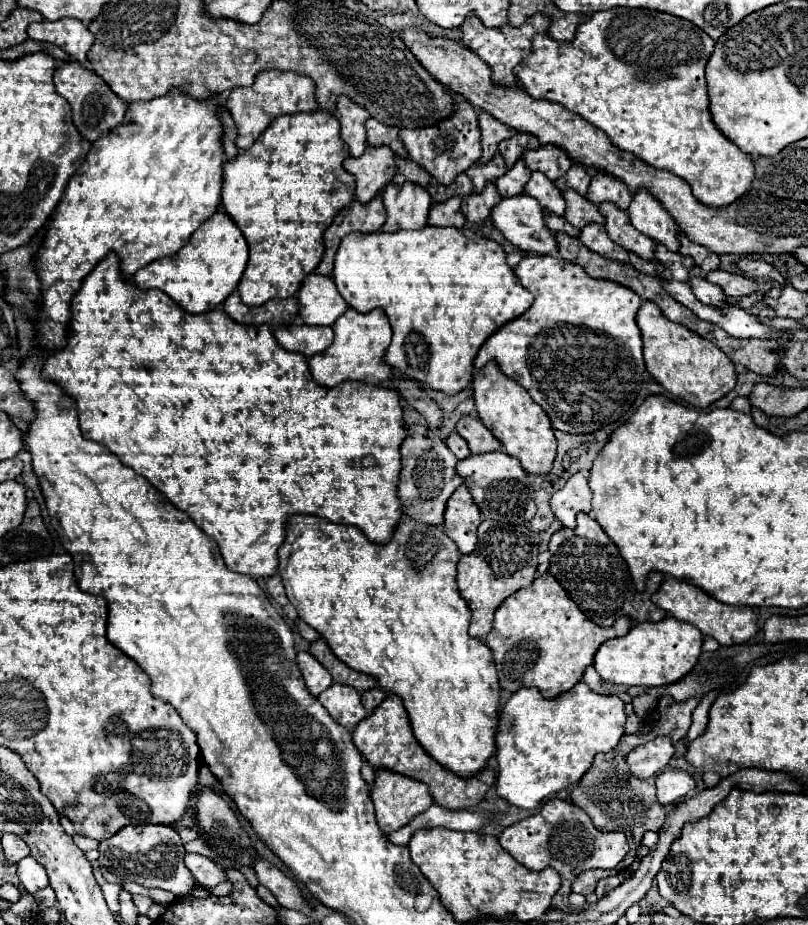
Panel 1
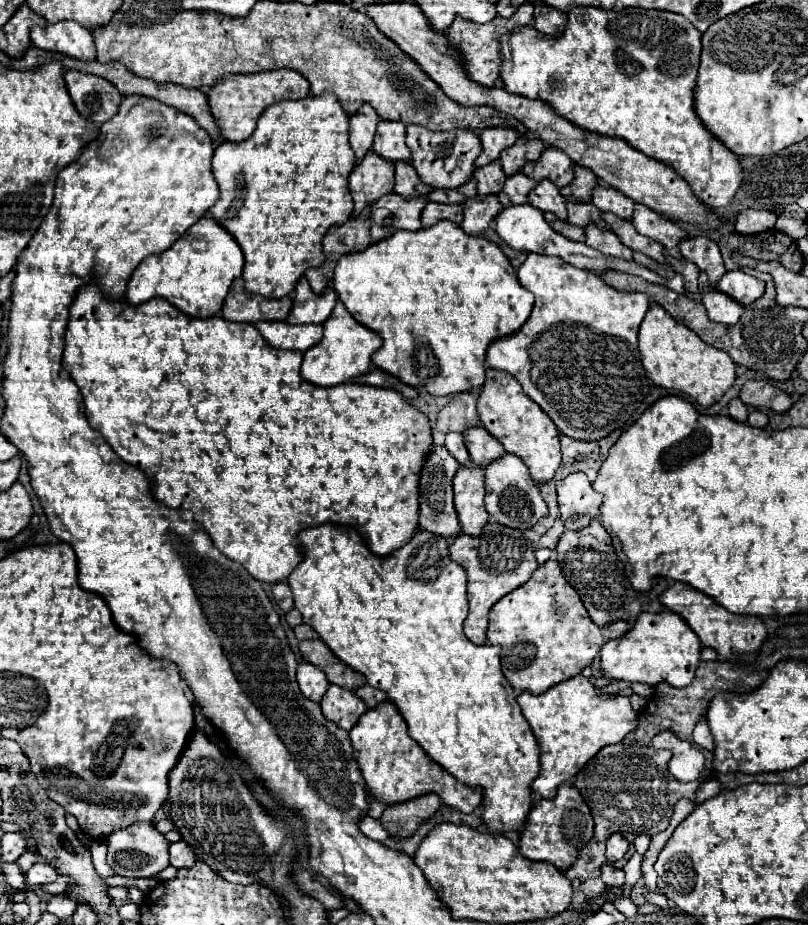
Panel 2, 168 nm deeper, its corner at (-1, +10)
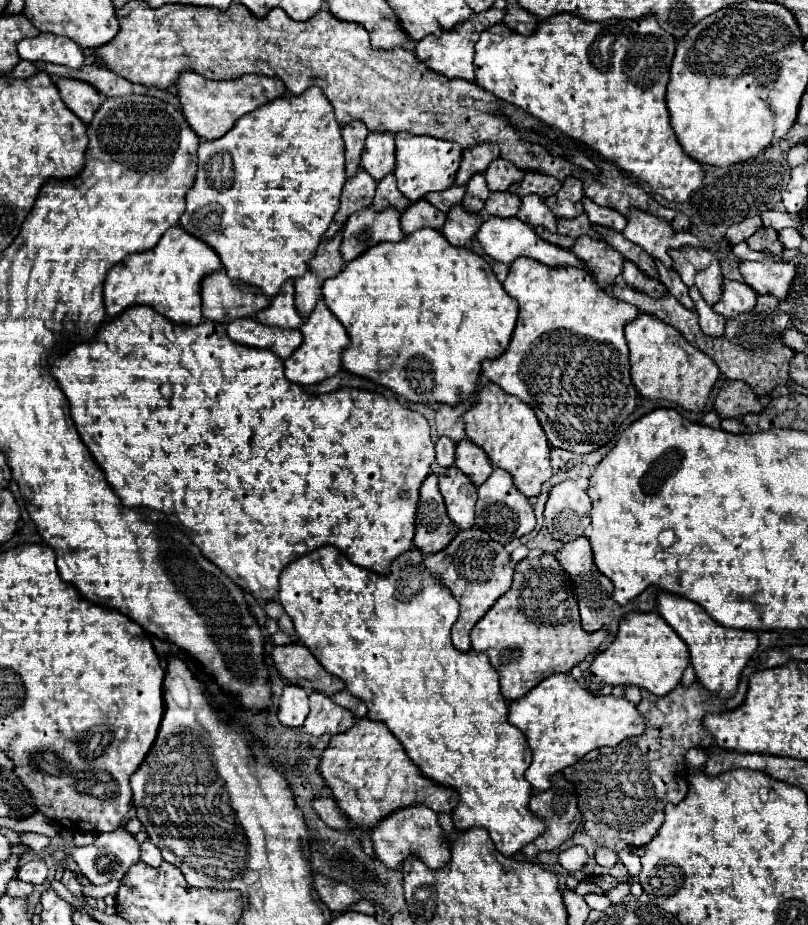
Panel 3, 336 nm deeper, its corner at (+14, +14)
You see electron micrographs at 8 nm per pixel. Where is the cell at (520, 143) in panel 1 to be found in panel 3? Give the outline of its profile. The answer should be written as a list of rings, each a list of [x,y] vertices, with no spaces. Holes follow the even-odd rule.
[[[499,158],[491,162],[491,166],[485,172],[485,180],[489,184],[491,192],[505,192],[511,184],[521,182],[521,176],[525,176],[521,170],[517,170],[511,162]]]

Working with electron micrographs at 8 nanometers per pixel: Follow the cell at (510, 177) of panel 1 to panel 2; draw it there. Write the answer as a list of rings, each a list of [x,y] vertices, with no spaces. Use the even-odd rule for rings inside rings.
[[[518,172],[518,174],[508,176],[504,184],[506,186],[504,186],[504,190],[500,190],[498,198],[500,198],[502,206],[510,206],[510,204],[524,204],[528,192],[534,188],[536,182],[532,182],[528,176]]]

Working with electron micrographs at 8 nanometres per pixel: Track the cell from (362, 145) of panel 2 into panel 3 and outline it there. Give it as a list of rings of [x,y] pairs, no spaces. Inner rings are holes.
[[[353,122],[343,128],[343,140],[345,140],[345,158],[347,158],[347,176],[355,176],[361,164],[361,152],[365,148],[365,138],[369,130],[363,122]]]

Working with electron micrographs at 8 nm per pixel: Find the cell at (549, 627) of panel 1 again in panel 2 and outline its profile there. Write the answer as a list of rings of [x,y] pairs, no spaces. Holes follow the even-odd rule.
[[[548,560],[538,566],[526,584],[492,606],[486,638],[490,644],[502,646],[502,672],[512,688],[516,692],[530,690],[532,694],[542,694],[554,684],[580,674],[592,664],[608,640],[624,636],[628,628],[630,624],[626,620],[598,628],[584,610],[580,596],[564,578],[558,562]]]

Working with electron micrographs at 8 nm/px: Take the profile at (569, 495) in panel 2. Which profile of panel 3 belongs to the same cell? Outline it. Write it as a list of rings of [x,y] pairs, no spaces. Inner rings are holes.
[[[565,480],[549,492],[549,500],[545,504],[545,526],[555,540],[571,542],[583,536],[589,526],[589,510],[591,500],[587,492],[573,480]]]

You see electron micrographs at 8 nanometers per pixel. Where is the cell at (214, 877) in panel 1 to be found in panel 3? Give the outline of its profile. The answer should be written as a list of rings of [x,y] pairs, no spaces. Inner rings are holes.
[[[149,840],[141,844],[141,862],[145,862],[147,866],[153,866],[153,868],[157,868],[163,862],[161,850],[153,842],[149,842]]]

